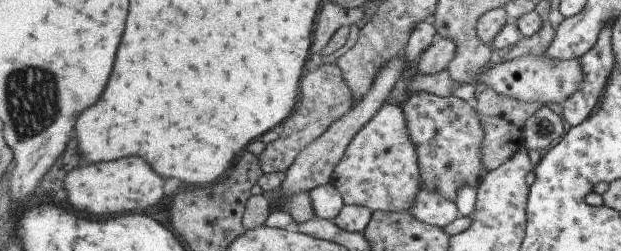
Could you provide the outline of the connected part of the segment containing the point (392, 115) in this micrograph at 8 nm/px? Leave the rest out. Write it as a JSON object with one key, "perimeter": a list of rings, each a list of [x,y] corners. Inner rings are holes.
{"perimeter":[[[386,104],[350,142],[345,156],[334,170],[332,183],[340,190],[346,204],[368,206],[382,212],[408,212],[417,201],[422,179],[417,148],[409,136],[409,125],[399,104]]]}

